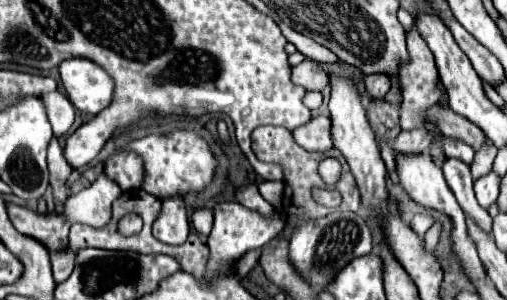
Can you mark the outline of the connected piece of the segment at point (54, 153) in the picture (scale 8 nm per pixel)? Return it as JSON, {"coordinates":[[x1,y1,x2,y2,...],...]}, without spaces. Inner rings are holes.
{"coordinates":[[57,138,51,140,49,144,49,156,47,156,47,162,49,162,49,174,51,174,51,186,53,186,53,194,55,194,55,200,57,200,57,212,61,212,63,208,63,202,65,202,65,178,69,176,69,164,61,158,61,146,57,142]]}

